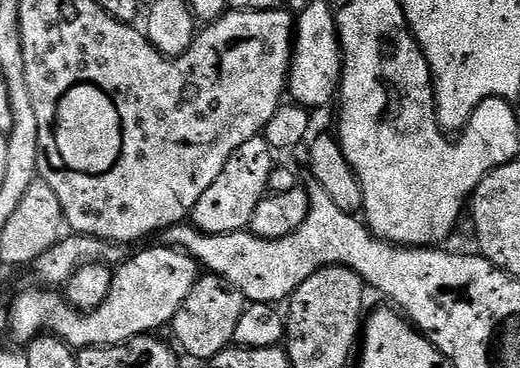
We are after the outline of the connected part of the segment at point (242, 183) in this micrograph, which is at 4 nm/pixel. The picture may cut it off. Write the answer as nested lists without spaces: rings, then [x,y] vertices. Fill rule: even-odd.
[[[264,135],[251,138],[251,142],[243,142],[231,158],[227,158],[227,166],[219,173],[219,178],[211,182],[211,187],[195,202],[191,223],[200,232],[207,234],[231,234],[248,229],[251,214],[255,214],[255,206],[269,192],[268,179],[275,169],[273,163],[275,150],[265,141]]]

